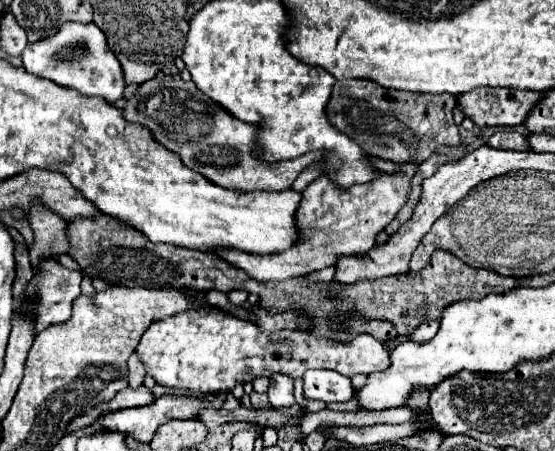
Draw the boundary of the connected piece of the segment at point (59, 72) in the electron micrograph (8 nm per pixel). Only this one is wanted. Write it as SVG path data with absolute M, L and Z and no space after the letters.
M94 22L62 24L56 34L28 44L22 54L22 64L28 72L48 78L60 86L76 88L84 96L102 96L108 102L118 102L124 98L124 72L120 72L120 62L108 48L104 32Z

